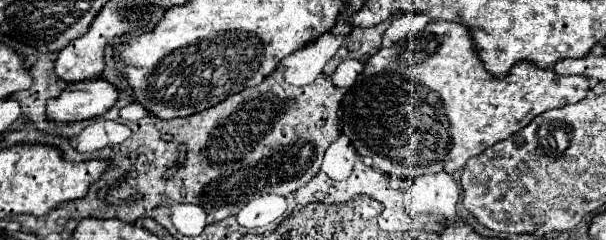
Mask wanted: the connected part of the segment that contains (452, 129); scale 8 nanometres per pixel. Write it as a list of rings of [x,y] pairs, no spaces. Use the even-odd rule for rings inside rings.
[[[432,21],[420,33],[400,39],[392,47],[382,47],[372,55],[364,71],[358,75],[350,93],[342,99],[342,133],[348,135],[352,145],[362,157],[370,157],[372,163],[388,175],[414,175],[414,173],[438,173],[462,171],[470,157],[482,153],[498,141],[524,129],[534,117],[568,103],[578,103],[590,91],[590,79],[584,75],[560,77],[554,69],[542,69],[536,63],[520,61],[508,77],[494,77],[486,71],[478,59],[470,29],[456,21]]]

